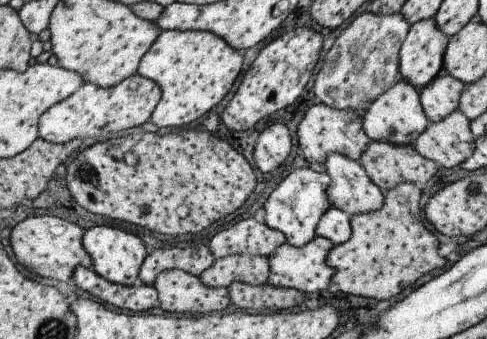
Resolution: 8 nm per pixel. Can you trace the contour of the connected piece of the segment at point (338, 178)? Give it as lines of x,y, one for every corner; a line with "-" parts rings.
332,153
327,156
325,165
331,180
327,197
332,206
351,217
374,212
383,205
385,193
370,180
359,161

